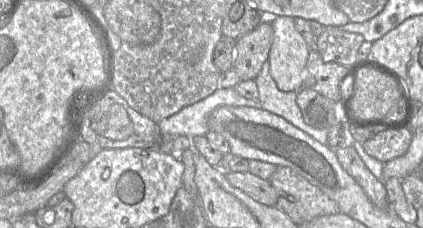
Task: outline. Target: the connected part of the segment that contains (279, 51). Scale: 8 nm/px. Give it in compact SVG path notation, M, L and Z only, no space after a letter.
M277 16L272 19L273 38L268 55L270 73L281 91L298 92L304 75L310 47L296 29L294 18Z

